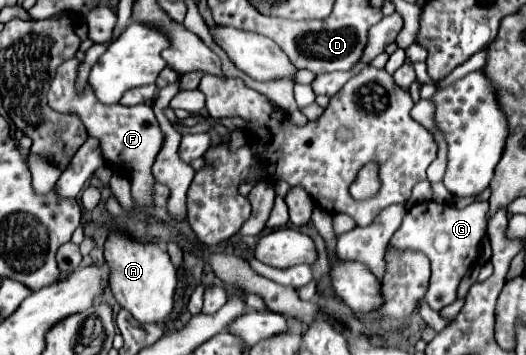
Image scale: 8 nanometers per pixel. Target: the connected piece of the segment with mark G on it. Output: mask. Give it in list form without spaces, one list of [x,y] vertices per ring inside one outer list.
[[[426,201],[414,205],[404,221],[402,227],[392,235],[388,247],[400,249],[400,251],[420,251],[430,259],[432,265],[432,277],[428,285],[428,297],[424,295],[424,301],[434,311],[442,311],[446,305],[456,301],[460,279],[468,273],[468,269],[474,265],[476,259],[480,259],[480,241],[486,233],[486,211],[488,203],[470,203],[464,209],[454,209],[446,203]]]

